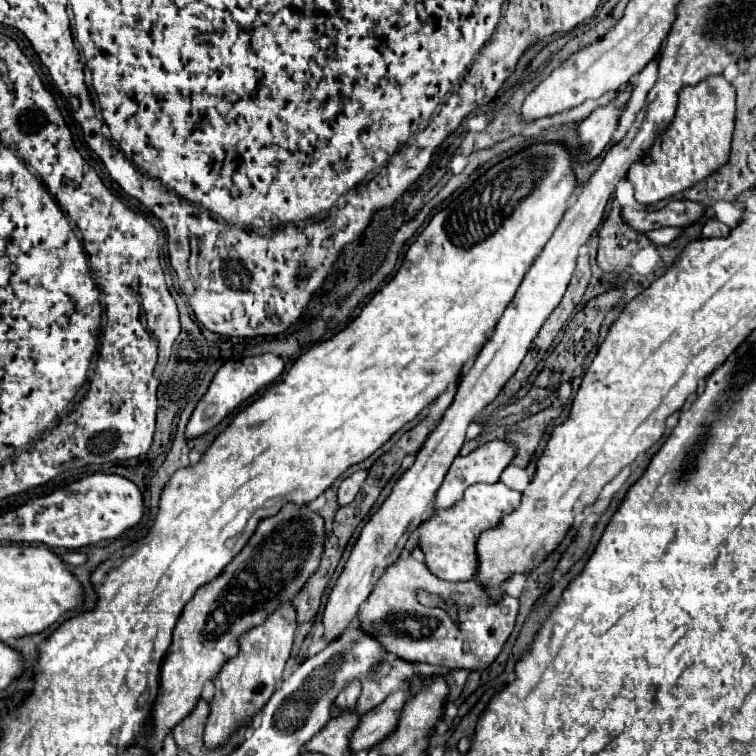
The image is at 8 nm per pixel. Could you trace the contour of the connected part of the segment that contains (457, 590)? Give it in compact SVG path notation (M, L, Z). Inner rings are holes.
M399 558L393 566L389 566L385 570L385 574L379 578L379 582L375 584L371 596L365 600L365 604L361 604L359 608L359 624L363 626L365 632L373 634L379 642L383 642L383 646L387 646L387 650L395 656L401 656L409 662L427 662L433 666L441 666L441 668L463 668L463 670L479 670L489 666L497 654L501 652L503 644L507 642L509 634L513 632L515 626L515 618L519 612L519 600L513 596L503 596L501 600L493 602L487 594L485 588L477 580L469 580L469 582L447 582L441 578L435 578L431 574L431 570L427 570L427 566L415 558ZM423 590L427 594L437 594L439 598L443 598L443 602L447 602L449 606L457 608L457 620L451 618L451 614L443 608L427 608L417 600L417 592Z

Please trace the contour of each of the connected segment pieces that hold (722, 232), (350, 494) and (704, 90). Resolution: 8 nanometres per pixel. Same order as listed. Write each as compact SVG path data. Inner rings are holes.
M707 220L703 226L703 236L705 238L725 238L731 232L731 228L719 220Z
M359 470L359 472L351 474L347 480L341 482L341 486L339 486L339 504L341 504L341 506L353 502L353 498L357 496L357 492L359 492L361 486L363 486L367 474L369 474L369 470Z
M723 76L707 78L679 92L675 120L653 144L651 164L633 164L627 178L635 188L635 200L643 206L653 206L661 200L687 190L695 182L713 174L727 160L735 126L735 90Z

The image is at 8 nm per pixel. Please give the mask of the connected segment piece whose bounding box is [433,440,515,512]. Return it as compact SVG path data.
M487 442L483 446L479 446L477 450L473 450L471 454L467 456L457 456L441 484L441 488L437 490L437 496L435 496L435 502L433 502L433 512L437 510L447 510L451 506L455 506L457 500L463 498L463 492L471 486L471 484L477 484L477 482L497 482L499 480L499 474L503 472L503 468L511 462L511 458L515 456L515 448L509 444L509 442Z

